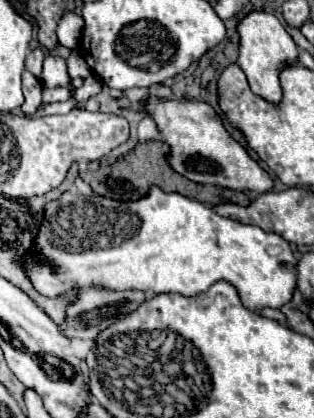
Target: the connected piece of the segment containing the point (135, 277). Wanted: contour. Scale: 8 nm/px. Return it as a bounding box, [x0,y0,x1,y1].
[19,187,297,311]

